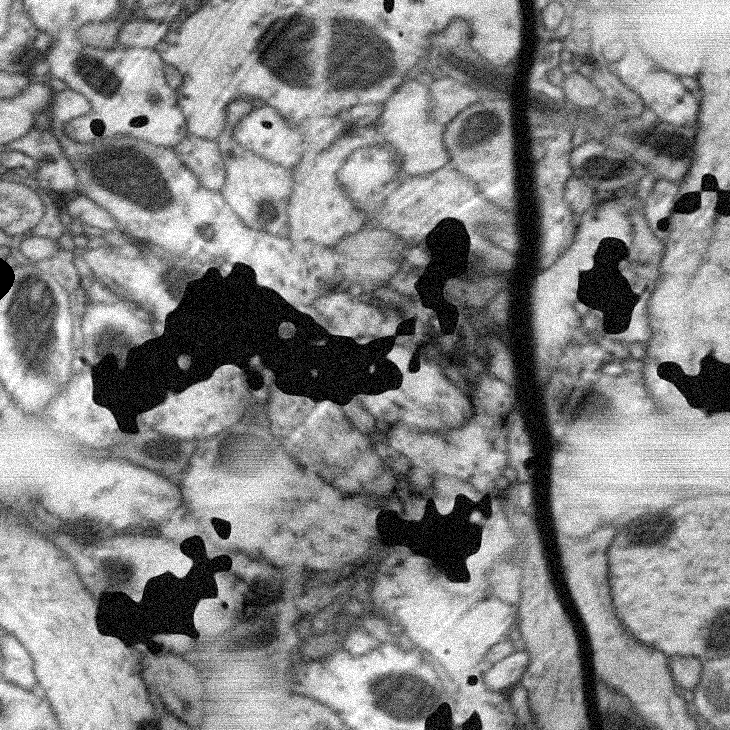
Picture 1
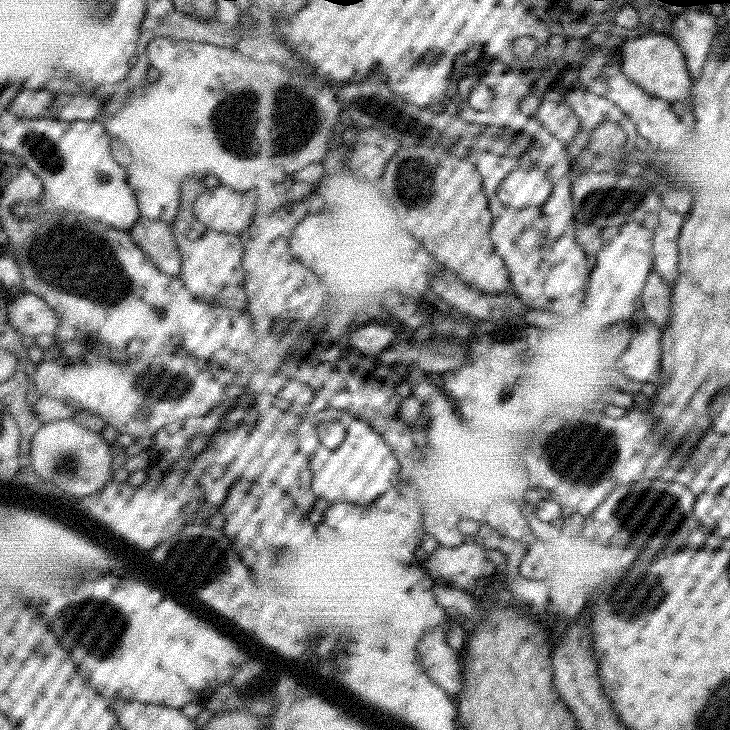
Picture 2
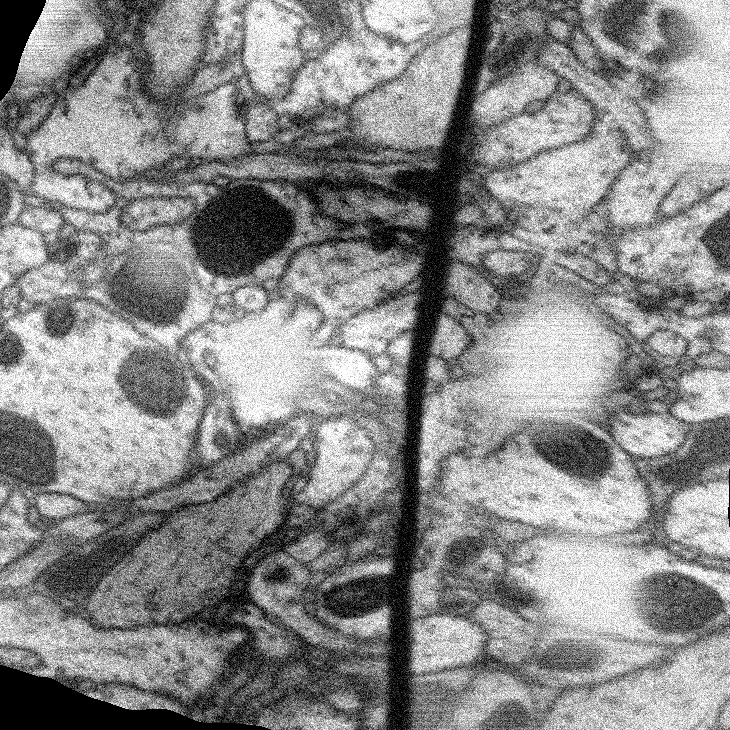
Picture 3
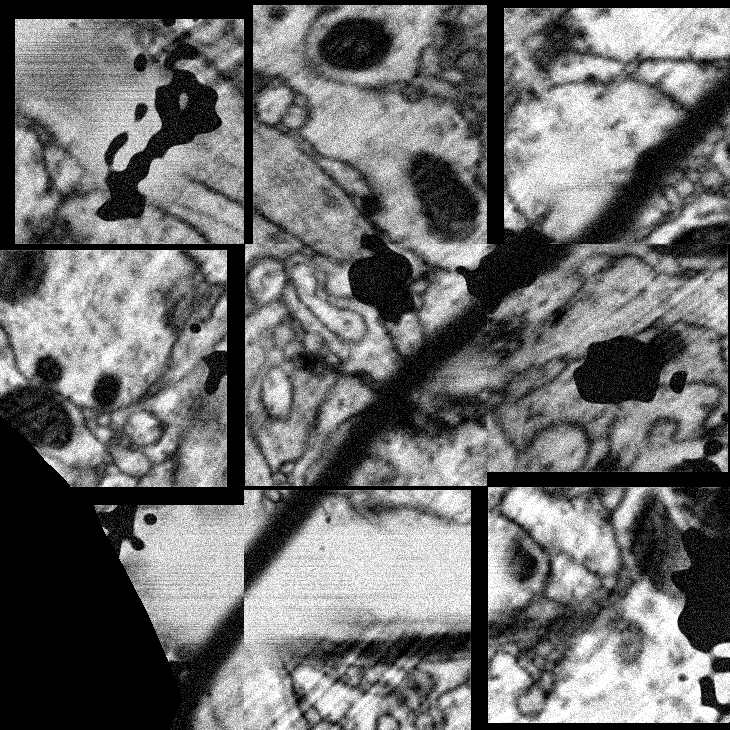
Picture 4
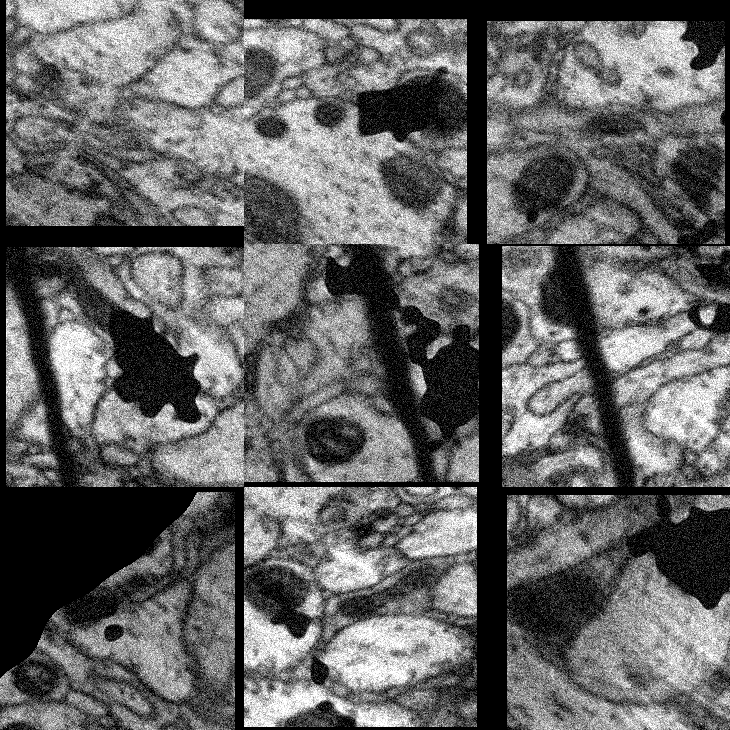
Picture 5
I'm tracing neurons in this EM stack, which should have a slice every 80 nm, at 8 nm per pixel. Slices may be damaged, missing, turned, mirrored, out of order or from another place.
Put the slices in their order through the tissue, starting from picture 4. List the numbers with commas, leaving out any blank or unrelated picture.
4, 1, 2, 5, 3

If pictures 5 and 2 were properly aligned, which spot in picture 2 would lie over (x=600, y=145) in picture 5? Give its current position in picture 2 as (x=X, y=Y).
(x=382, y=133)

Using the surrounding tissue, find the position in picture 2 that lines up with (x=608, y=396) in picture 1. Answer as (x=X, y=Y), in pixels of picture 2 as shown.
(x=603, y=440)

